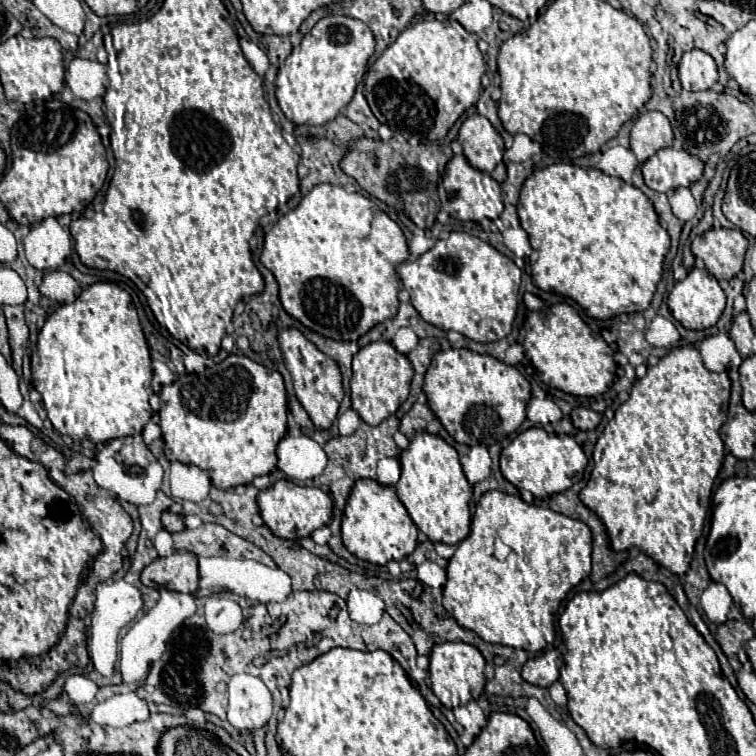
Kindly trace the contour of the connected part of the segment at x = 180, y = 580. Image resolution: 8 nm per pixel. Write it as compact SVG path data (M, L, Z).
M173 552L167 558L157 558L141 572L141 582L149 588L167 588L185 594L195 594L199 588L199 566L195 554Z

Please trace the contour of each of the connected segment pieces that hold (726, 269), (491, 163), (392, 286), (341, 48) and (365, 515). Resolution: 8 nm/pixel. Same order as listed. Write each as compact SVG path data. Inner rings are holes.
M715 228L697 236L691 244L695 258L703 260L709 274L719 282L735 278L743 268L747 238L739 230Z
M469 116L459 128L457 140L463 148L463 156L467 158L467 162L481 172L493 172L495 166L503 160L503 140L485 116Z
M315 186L301 204L287 212L267 234L261 264L273 272L279 284L279 300L289 316L319 336L337 342L355 342L375 324L393 318L399 308L399 278L395 266L409 258L403 230L361 194L349 194L341 186Z
M337 14L321 18L287 56L275 80L277 100L287 120L311 126L333 120L351 102L373 52L373 34L361 20Z
M361 478L353 484L341 520L341 538L345 548L353 556L381 566L391 560L401 562L415 550L417 534L417 526L413 524L405 506L397 498L395 488L383 486L369 478Z

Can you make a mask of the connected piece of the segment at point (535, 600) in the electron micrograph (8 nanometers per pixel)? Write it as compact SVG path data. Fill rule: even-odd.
M491 490L491 492L485 492L477 504L477 510L475 510L475 516L473 516L473 522L471 522L471 534L469 538L465 538L463 542L457 544L457 550L453 554L453 558L449 560L447 564L447 584L443 588L443 608L463 626L463 628L469 628L473 630L475 634L479 634L485 642L491 642L491 644L503 644L503 646L511 646L511 648L521 648L521 650L527 650L527 652L539 652L543 650L549 642L553 642L555 638L555 626L553 626L553 616L555 616L555 610L559 610L559 604L561 600L569 594L571 588L575 588L583 578L587 578L591 574L591 530L587 528L585 522L581 520L573 520L573 518L567 518L559 512L553 512L549 508L541 508L541 506L533 506L533 504L527 504L523 502L519 496L509 496L505 492L499 492L499 490ZM495 538L501 538L503 544L507 544L511 548L511 554L505 558L505 560L497 560L495 558Z

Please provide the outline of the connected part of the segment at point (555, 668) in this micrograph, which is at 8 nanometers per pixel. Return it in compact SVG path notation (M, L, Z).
M545 650L539 656L527 660L521 670L525 682L541 688L549 688L555 680L559 680L559 664L561 656L557 650Z

